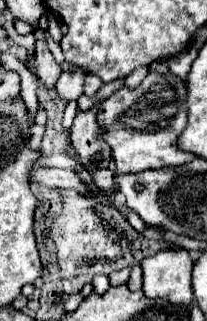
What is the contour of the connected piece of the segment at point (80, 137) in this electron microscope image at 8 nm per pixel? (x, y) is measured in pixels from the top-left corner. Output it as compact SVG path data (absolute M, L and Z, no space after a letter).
M96 102L90 110L78 110L70 128L72 146L88 170L106 168L110 162L110 146L106 144L102 126L98 126L96 120L98 104L100 102Z

